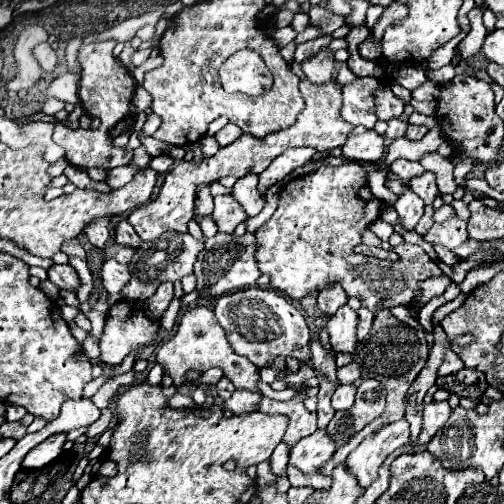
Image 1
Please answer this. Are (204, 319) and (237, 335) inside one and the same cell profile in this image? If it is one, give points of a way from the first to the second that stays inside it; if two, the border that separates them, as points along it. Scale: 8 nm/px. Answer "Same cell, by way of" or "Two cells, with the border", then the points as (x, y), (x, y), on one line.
Two cells, with the border (212, 307), (214, 315), (220, 322), (222, 329), (224, 329), (228, 343), (232, 346), (234, 353), (248, 359), (250, 363), (255, 364), (260, 370)

